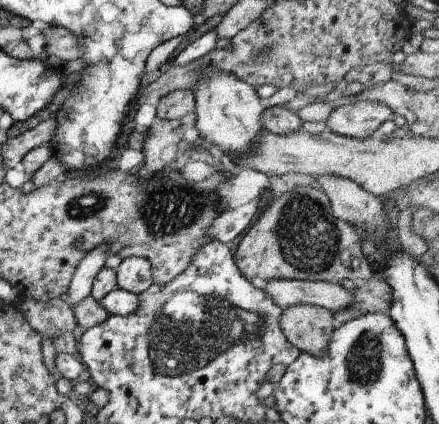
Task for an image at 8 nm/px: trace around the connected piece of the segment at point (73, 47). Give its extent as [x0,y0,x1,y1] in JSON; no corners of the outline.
[43,26,81,64]

